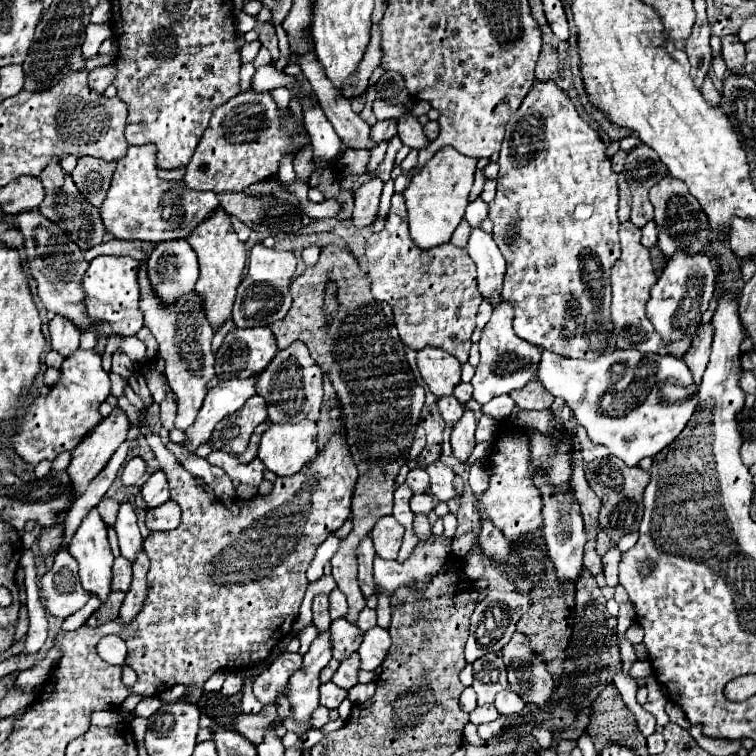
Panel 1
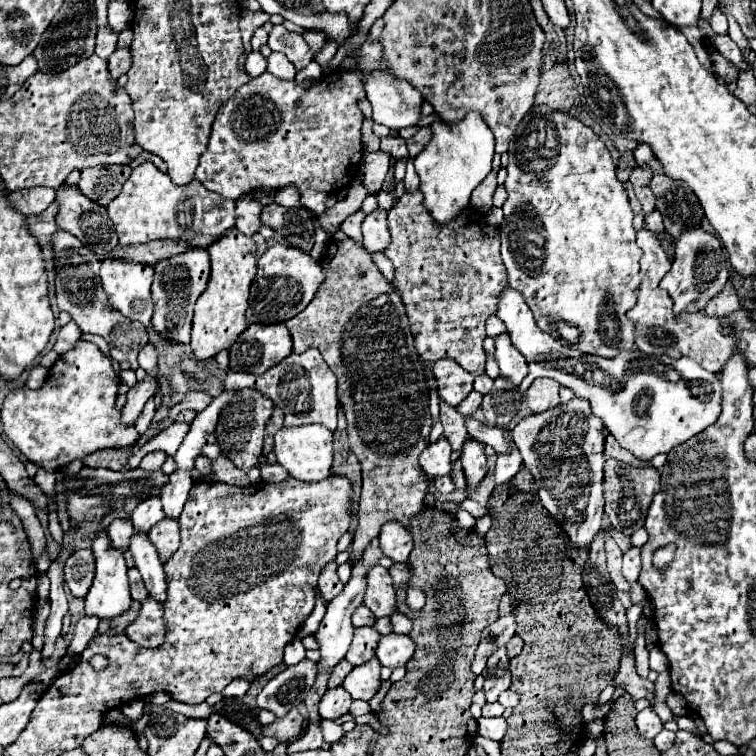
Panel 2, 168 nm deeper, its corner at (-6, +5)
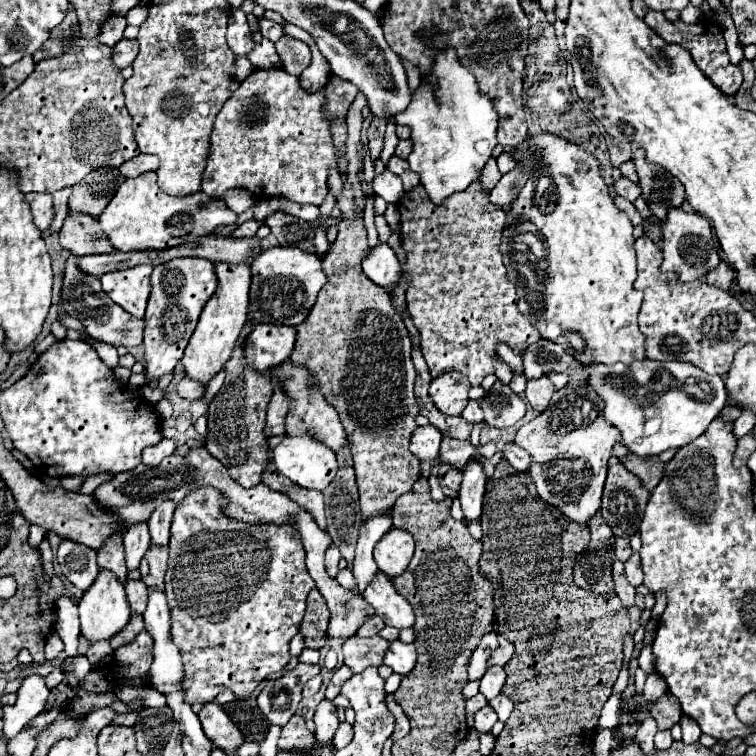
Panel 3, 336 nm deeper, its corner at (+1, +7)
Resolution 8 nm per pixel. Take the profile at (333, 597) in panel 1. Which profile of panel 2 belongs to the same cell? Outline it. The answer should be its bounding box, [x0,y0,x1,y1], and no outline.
[353,605,375,627]

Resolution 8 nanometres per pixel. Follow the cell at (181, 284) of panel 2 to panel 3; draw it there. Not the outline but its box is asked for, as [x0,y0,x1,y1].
[144,257,216,381]

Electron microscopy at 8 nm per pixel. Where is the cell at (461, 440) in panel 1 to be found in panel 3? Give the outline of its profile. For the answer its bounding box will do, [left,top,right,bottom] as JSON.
[458,459,484,519]

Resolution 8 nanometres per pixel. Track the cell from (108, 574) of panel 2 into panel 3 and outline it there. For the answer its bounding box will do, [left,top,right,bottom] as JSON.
[78,569,132,641]

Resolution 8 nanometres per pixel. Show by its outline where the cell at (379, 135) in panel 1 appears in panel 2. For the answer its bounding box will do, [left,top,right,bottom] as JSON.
[381,137,409,161]

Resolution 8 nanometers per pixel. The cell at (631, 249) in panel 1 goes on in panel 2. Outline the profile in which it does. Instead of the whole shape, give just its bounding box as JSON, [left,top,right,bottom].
[627,229,755,373]

